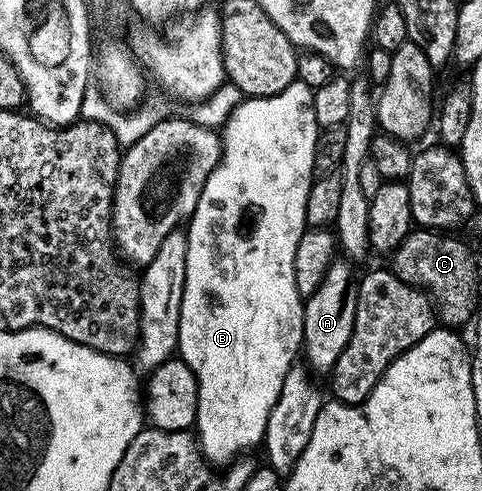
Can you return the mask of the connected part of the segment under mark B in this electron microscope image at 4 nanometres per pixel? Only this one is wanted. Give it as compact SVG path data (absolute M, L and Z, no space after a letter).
M297 79L276 96L255 96L241 101L234 112L227 118L220 129L222 138L222 160L216 170L208 178L200 196L200 202L194 213L190 215L186 233L186 281L180 306L180 322L178 323L177 355L194 372L198 380L198 418L196 421L196 439L203 449L227 448L234 454L242 454L245 448L254 448L263 443L268 426L268 418L280 398L280 390L284 386L284 378L288 370L294 367L300 356L302 347L302 331L304 330L304 298L296 290L296 246L306 233L306 207L308 194L316 179L314 155L320 129L314 113L314 89L308 87L303 80Z

